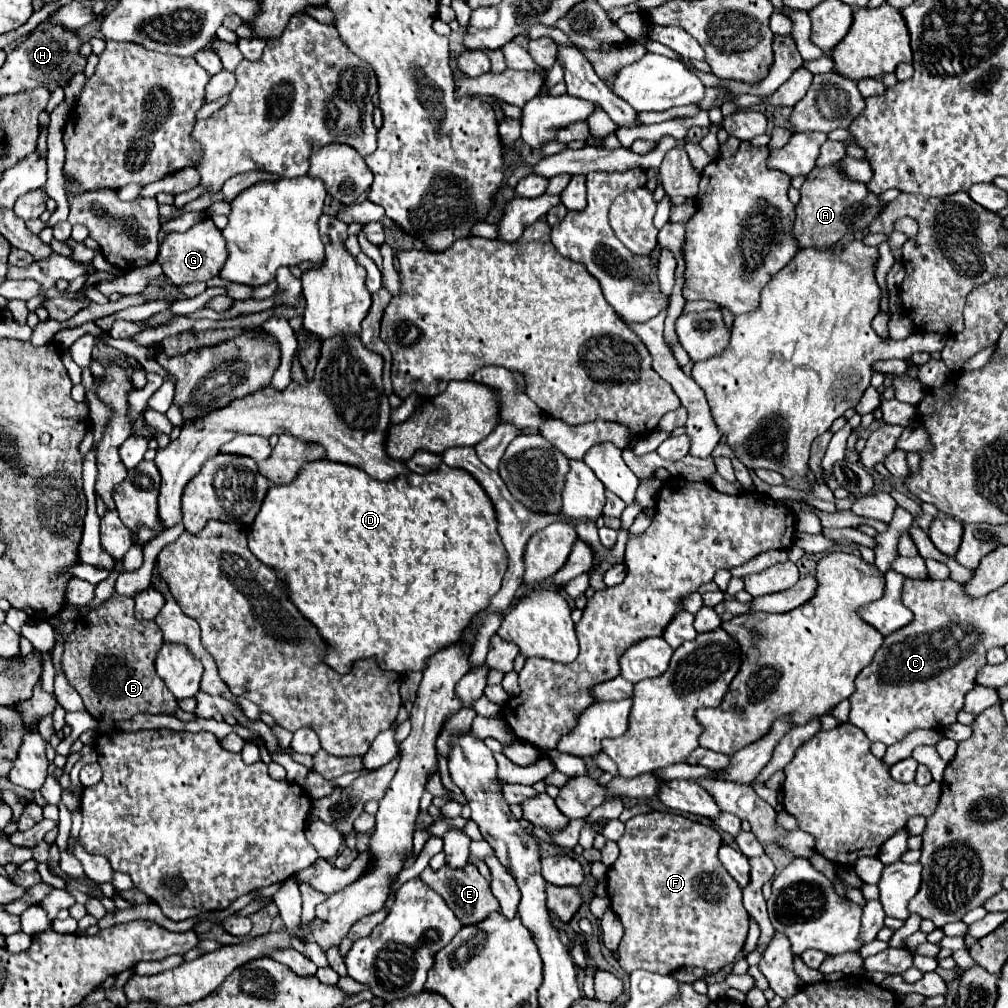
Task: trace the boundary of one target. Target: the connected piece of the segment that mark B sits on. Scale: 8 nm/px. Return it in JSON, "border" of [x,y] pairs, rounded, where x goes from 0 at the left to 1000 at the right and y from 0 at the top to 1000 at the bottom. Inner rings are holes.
{"border":[[[113,590],[105,600],[89,606],[85,612],[79,612],[75,624],[69,628],[65,636],[65,644],[62,650],[62,664],[65,668],[67,678],[81,689],[87,707],[97,715],[129,715],[137,707],[149,709],[171,709],[177,705],[175,691],[155,674],[153,654],[161,642],[161,630],[153,616],[137,616],[133,612],[133,594]]]}

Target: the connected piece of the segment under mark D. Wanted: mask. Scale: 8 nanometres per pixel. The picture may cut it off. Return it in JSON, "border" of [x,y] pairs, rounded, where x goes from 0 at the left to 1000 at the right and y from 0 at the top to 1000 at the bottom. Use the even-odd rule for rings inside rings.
{"border":[[[327,455],[306,457],[302,459],[302,463],[298,465],[298,469],[292,473],[290,479],[270,481],[266,485],[260,505],[254,511],[252,519],[248,521],[246,543],[262,561],[268,561],[276,566],[276,570],[282,574],[286,582],[288,594],[294,598],[300,610],[315,622],[317,630],[321,630],[321,636],[327,638],[323,658],[329,658],[331,666],[335,668],[345,668],[353,654],[365,654],[365,652],[373,652],[373,658],[377,658],[377,662],[389,664],[393,668],[419,666],[423,662],[421,660],[423,654],[427,654],[437,644],[442,644],[456,636],[456,626],[464,620],[464,614],[468,614],[472,606],[484,602],[484,594],[496,584],[500,568],[504,566],[504,551],[494,531],[494,515],[488,495],[484,493],[484,489],[472,477],[470,471],[466,471],[460,465],[446,465],[440,459],[433,467],[427,467],[423,471],[403,469],[389,477],[373,477],[351,461],[333,459]]]}

